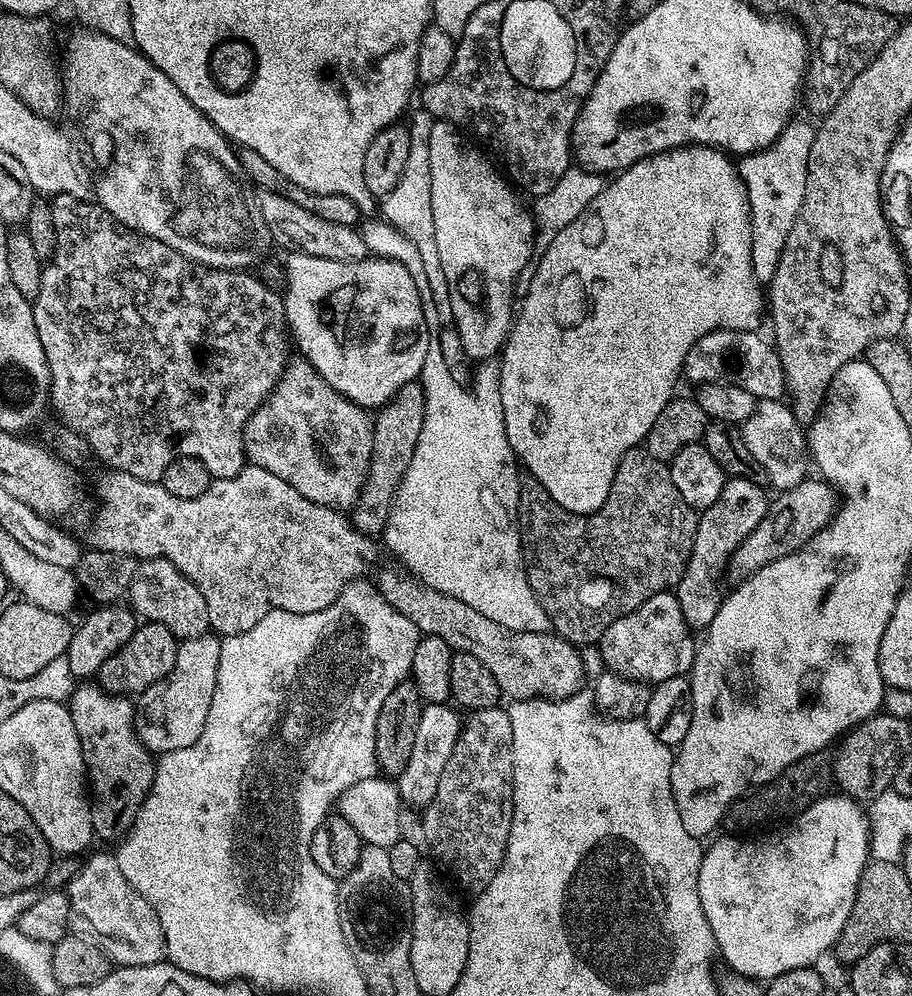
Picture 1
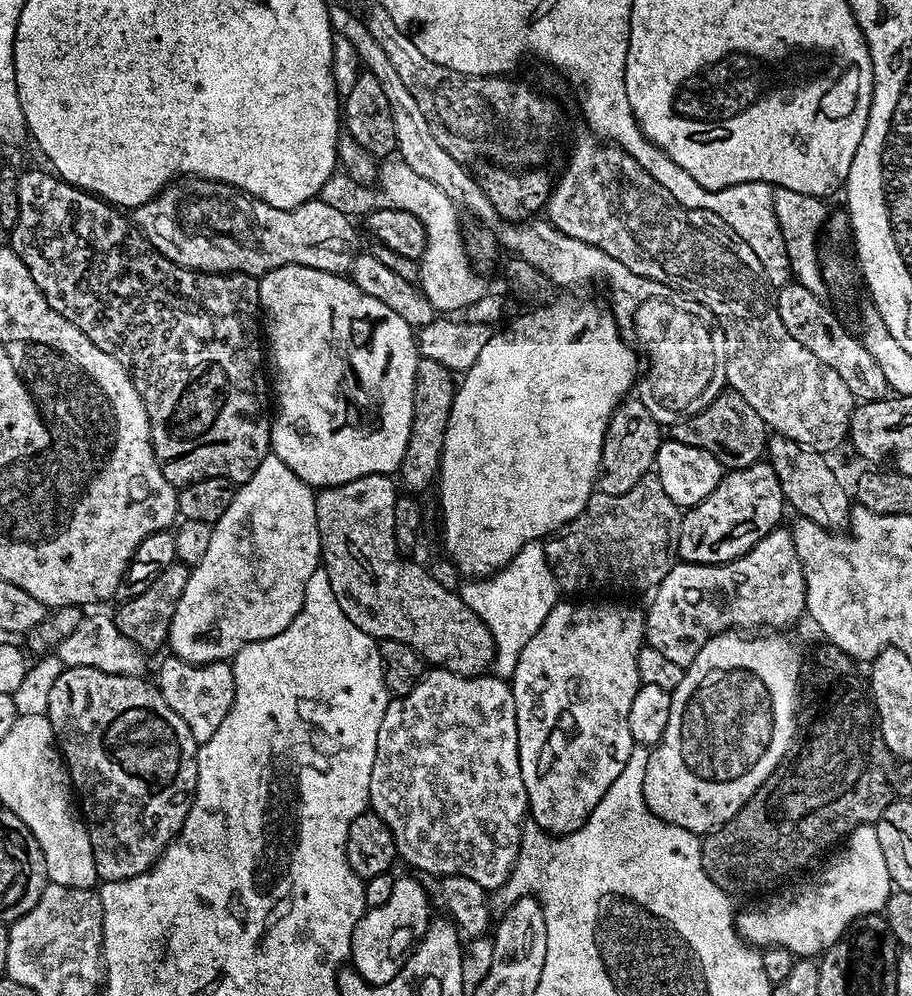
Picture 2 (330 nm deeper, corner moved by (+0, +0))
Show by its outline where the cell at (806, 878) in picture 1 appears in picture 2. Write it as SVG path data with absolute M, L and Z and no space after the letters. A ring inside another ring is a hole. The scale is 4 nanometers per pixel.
M875 823L858 826L843 841L842 847L835 853L836 857L821 870L812 884L812 892L780 892L745 912L737 911L736 930L741 940L757 949L785 948L797 958L816 958L827 952L841 934L852 925L859 916L880 914L888 907L888 898L894 889L890 870L886 870L884 844L878 842Z

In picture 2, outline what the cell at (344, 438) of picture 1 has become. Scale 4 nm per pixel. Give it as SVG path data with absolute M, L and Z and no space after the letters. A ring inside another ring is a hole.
M370 474L362 478L354 478L354 482L346 482L342 486L334 486L333 488L321 488L316 492L316 517L318 518L318 534L320 535L320 559L322 567L328 571L330 586L334 590L334 598L338 598L338 606L342 606L342 614L346 614L346 618L350 618L350 622L354 622L354 626L358 626L358 630L370 634L373 640L377 642L381 640L406 642L406 646L413 648L424 659L425 665L445 668L447 672L453 672L459 676L485 675L491 669L492 659L496 653L496 643L490 634L490 630L486 630L482 618L478 618L478 614L474 614L474 610L470 610L470 606L466 606L466 602L460 597L459 591L452 589L451 592L446 585L439 584L422 565L411 564L410 561L412 560L408 558L402 559L402 556L395 548L394 540L394 506L397 497L397 481L391 475L383 476L382 474Z

